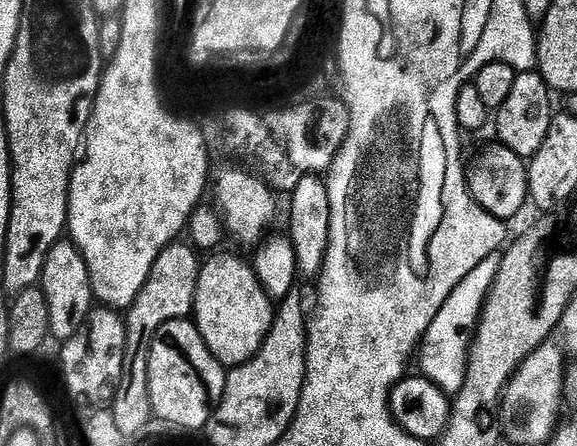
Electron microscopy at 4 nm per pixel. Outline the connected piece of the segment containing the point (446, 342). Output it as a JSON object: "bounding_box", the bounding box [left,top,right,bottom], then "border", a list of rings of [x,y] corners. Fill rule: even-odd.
{"bounding_box":[417,256,500,395],"border":[[[498,256],[486,257],[469,275],[465,275],[465,285],[461,287],[458,296],[461,299],[463,311],[458,313],[458,304],[449,302],[449,309],[441,309],[439,316],[435,317],[433,323],[427,328],[421,342],[421,348],[417,353],[417,365],[421,368],[422,376],[432,381],[435,386],[442,389],[448,395],[454,395],[461,391],[461,387],[467,378],[467,360],[471,354],[471,344],[475,337],[483,308],[487,304],[487,297],[495,285],[495,276],[499,273],[500,258]]]}

